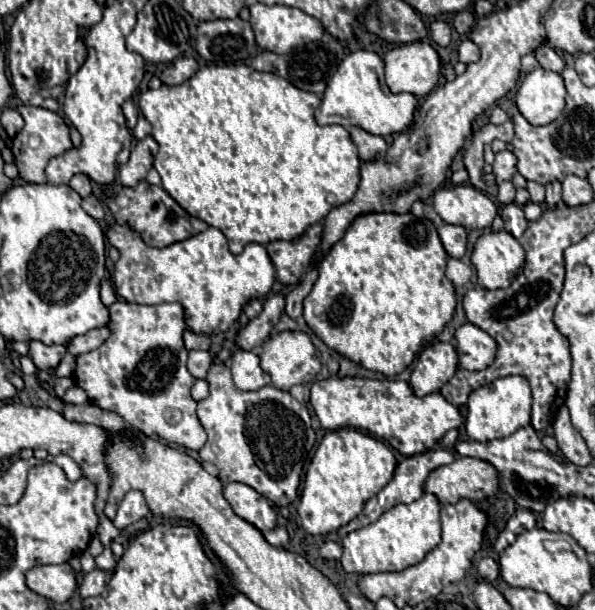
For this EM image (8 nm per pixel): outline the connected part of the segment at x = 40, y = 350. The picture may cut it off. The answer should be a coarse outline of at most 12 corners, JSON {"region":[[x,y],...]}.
{"region":[[30,342],[30,358],[38,370],[54,370],[66,346]]}

